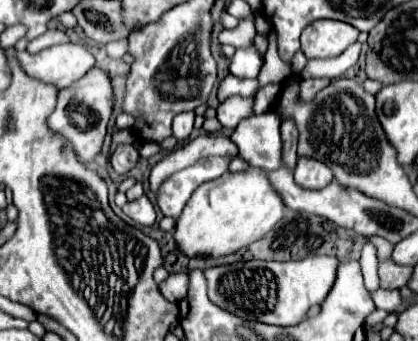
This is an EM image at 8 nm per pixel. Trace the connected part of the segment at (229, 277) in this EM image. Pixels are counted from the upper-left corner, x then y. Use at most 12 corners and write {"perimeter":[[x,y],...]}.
{"perimeter":[[338,257],[204,271],[208,297],[248,321],[296,325]]}

